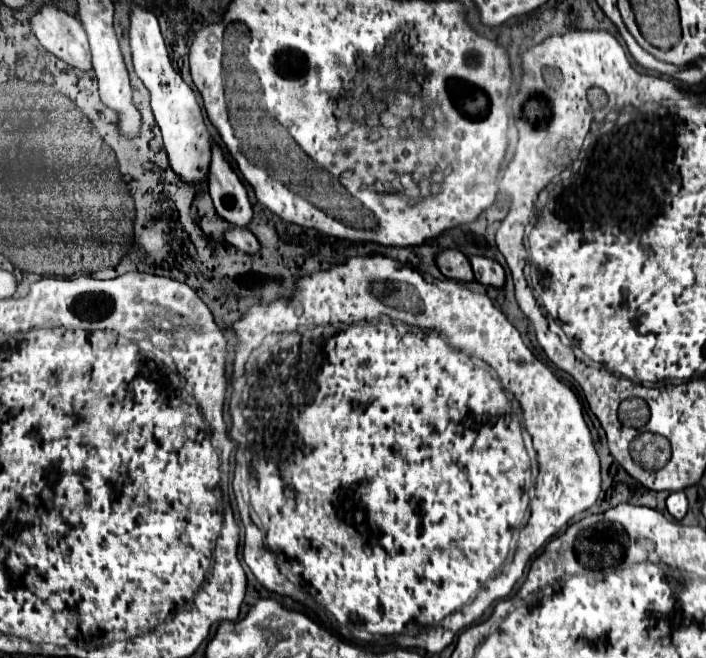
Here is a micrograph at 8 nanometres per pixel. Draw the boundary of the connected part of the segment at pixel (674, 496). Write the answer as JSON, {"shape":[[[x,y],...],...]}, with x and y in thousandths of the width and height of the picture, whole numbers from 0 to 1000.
{"shape":[[[963,746],[963,749],[949,749],[949,755],[943,758],[943,771],[946,771],[946,780],[963,792],[972,777],[975,777],[975,761],[972,761],[972,752]]]}

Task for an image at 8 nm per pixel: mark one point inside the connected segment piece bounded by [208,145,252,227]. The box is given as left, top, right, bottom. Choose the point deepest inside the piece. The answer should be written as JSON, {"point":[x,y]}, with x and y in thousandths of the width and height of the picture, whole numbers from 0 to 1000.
{"point":[324,298]}

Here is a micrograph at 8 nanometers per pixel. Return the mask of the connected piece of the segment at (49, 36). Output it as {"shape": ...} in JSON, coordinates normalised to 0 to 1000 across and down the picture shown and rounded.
{"shape":[[[62,8],[57,20],[45,26],[45,47],[65,78],[79,84],[99,102],[113,108],[130,105],[125,53],[108,26],[79,11]]]}

